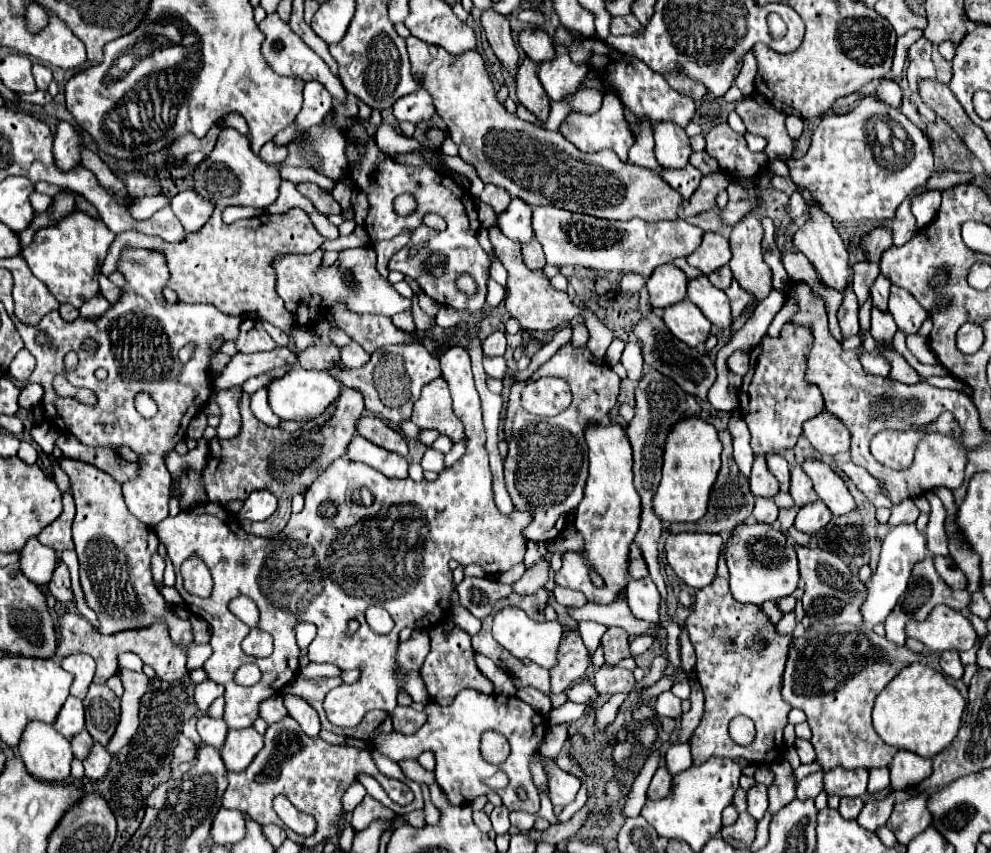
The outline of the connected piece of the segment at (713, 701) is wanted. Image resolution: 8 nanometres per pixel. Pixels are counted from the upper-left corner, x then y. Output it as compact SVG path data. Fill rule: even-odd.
M725 554L719 556L717 578L697 592L693 610L685 622L691 644L697 654L697 680L705 694L705 710L701 724L695 728L689 746L693 764L699 766L711 756L747 760L751 764L771 764L783 756L783 728L791 706L783 702L781 682L787 662L791 636L779 636L769 624L759 606L741 604L729 592L729 574ZM737 714L749 716L755 722L755 740L749 746L739 746L731 740L727 726ZM763 734L763 744L761 744Z

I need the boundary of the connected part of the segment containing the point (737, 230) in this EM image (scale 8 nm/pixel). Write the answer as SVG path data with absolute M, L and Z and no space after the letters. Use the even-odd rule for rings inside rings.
M753 212L733 226L729 238L733 252L729 266L733 270L733 278L741 284L741 288L751 292L755 300L767 298L773 290L771 268L763 262L761 240L763 226Z

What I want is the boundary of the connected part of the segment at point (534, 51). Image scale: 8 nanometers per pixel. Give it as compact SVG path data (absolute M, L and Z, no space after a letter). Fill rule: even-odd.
M539 28L523 30L523 34L519 36L519 42L521 42L521 48L525 50L527 58L531 58L531 60L537 62L537 64L555 58L553 38L547 36L547 34L545 34L543 30L539 30Z

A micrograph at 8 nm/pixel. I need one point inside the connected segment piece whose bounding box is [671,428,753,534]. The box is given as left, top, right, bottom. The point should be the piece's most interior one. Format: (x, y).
(732, 504)

